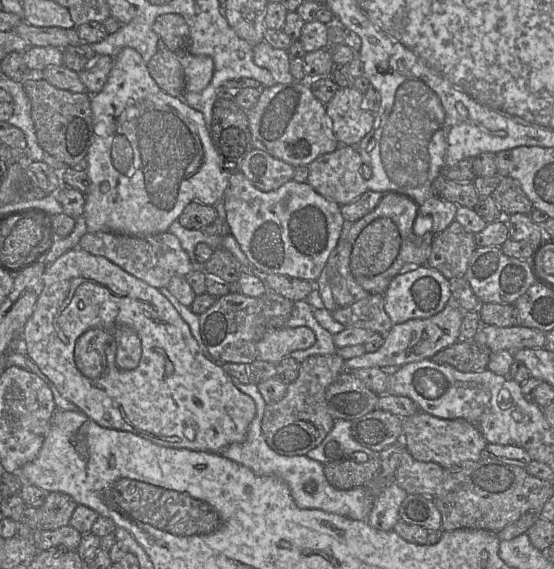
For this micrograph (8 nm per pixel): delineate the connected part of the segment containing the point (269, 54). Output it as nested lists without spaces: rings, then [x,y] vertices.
[[[262,41],[257,45],[253,46],[253,61],[257,66],[268,70],[276,84],[290,84],[293,82],[303,82],[296,81],[294,77],[291,75],[290,58],[288,52],[283,49],[274,48],[265,41]]]

